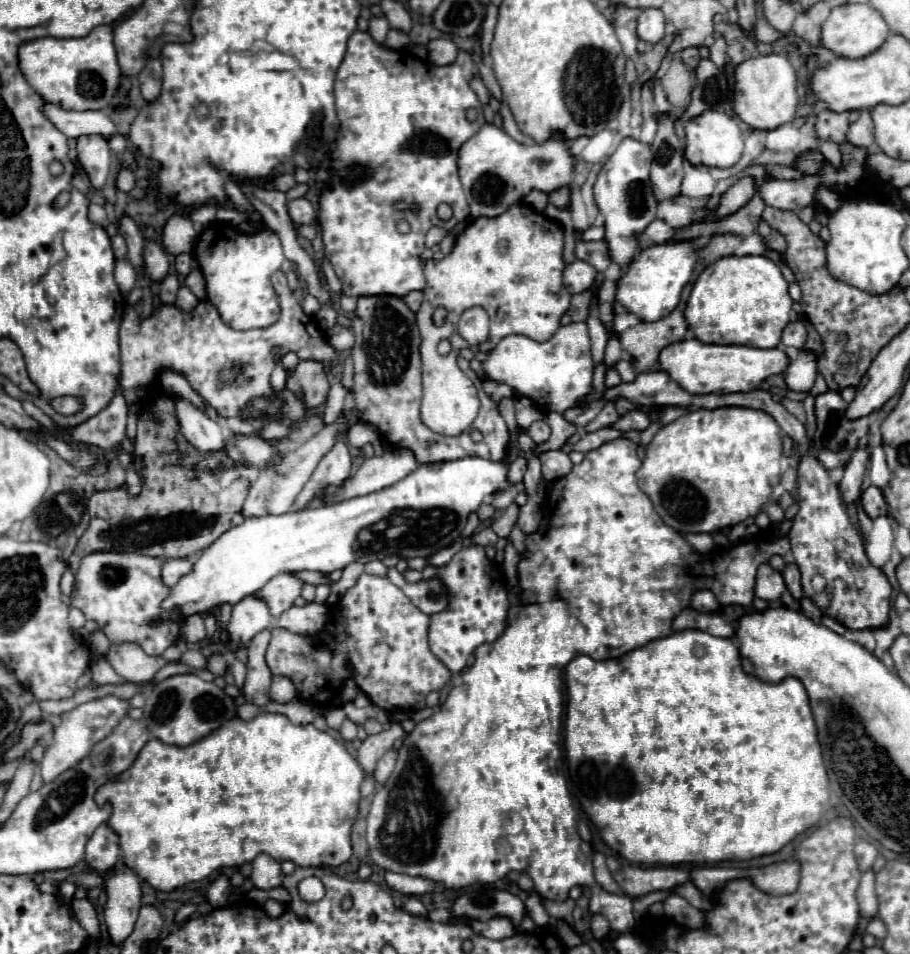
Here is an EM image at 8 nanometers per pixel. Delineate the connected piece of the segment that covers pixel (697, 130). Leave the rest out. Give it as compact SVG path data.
M719 110L703 112L703 116L697 116L695 120L687 122L685 126L685 160L693 166L717 166L717 168L729 168L739 162L743 154L743 136L739 128L737 116L729 116Z

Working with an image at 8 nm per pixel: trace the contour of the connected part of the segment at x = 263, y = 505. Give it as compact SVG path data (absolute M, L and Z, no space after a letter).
M343 416L339 420L335 420L331 426L321 428L309 442L305 442L303 446L299 446L297 450L285 454L275 466L265 468L265 470L243 467L241 469L242 475L247 477L251 482L251 492L249 492L247 500L245 500L243 514L247 518L251 518L251 516L267 516L267 514L285 514L285 512L291 512L297 494L301 492L301 488L305 486L305 482L313 474L313 470L317 468L319 460L331 450L333 442L335 442L335 434L339 430L347 430L347 420Z

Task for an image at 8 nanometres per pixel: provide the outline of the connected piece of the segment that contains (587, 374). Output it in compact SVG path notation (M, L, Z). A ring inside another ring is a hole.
M573 322L561 326L545 342L535 342L527 336L505 336L483 362L483 374L489 380L509 384L519 394L533 398L545 412L557 410L561 414L567 408L577 406L579 398L591 392L593 360L587 324Z

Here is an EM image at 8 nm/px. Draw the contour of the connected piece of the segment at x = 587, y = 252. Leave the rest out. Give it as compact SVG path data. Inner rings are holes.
M577 240L575 256L579 260L589 262L597 272L603 272L611 264L605 240L601 240L601 242L583 242L583 240Z

